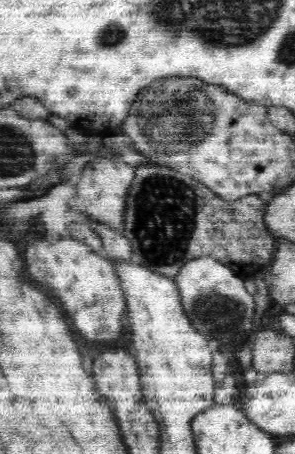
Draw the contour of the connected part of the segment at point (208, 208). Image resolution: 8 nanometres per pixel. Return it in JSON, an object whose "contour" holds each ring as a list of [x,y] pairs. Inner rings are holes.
{"contour":[[[138,165],[136,177],[127,198],[122,234],[130,241],[133,258],[136,264],[174,279],[180,268],[199,258],[200,255],[210,255],[226,266],[234,266],[234,274],[242,274],[242,278],[252,276],[260,266],[271,263],[272,254],[276,250],[276,240],[266,234],[265,214],[267,203],[258,195],[248,195],[237,201],[227,201],[218,194],[212,193],[205,185],[194,177],[158,165]]]}

